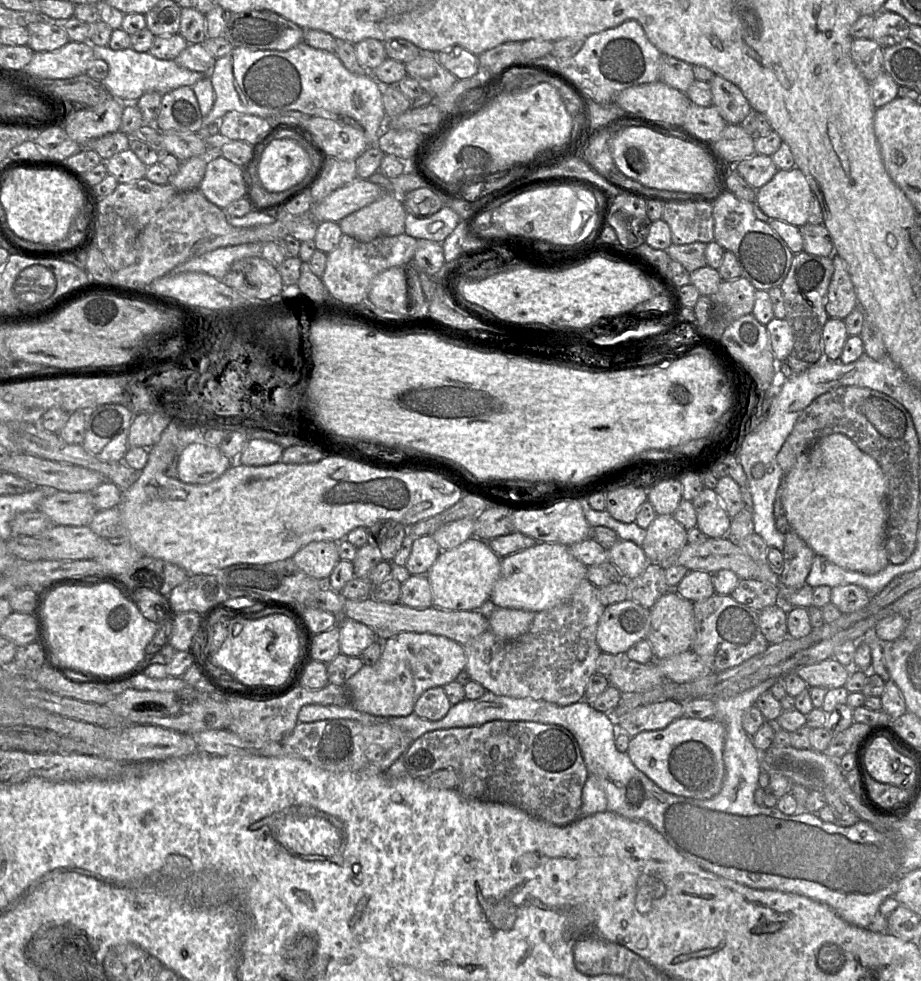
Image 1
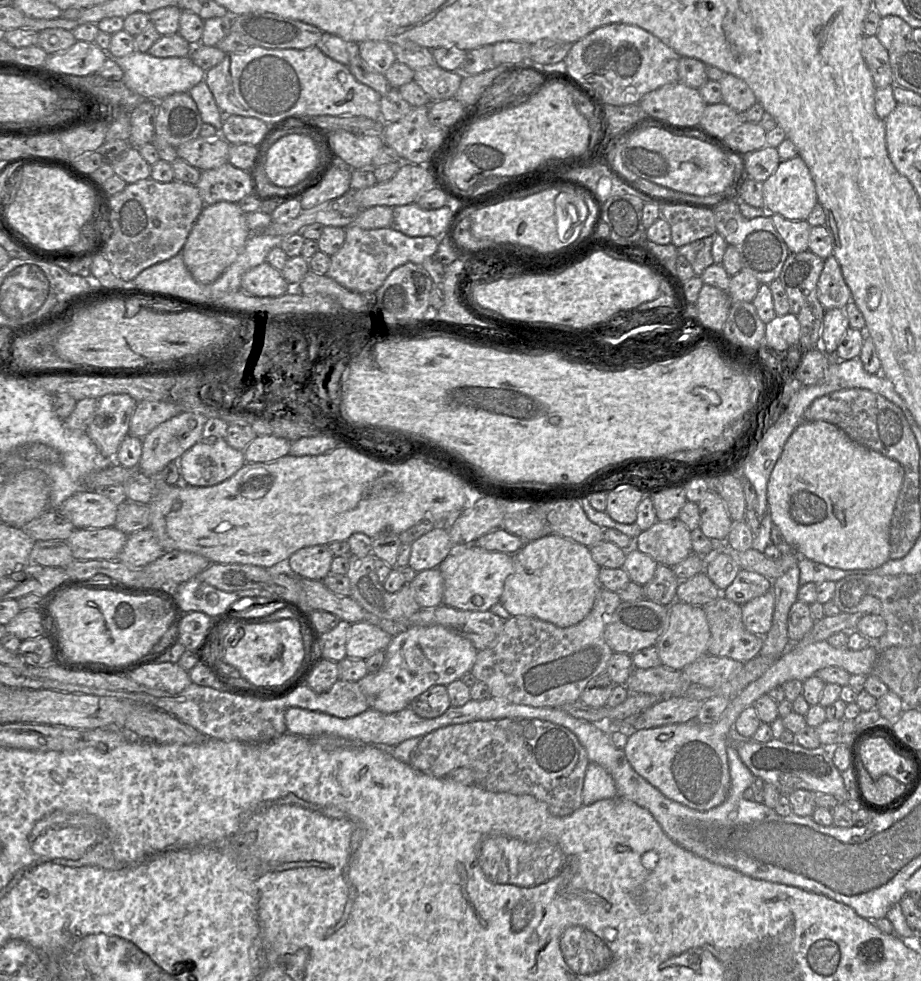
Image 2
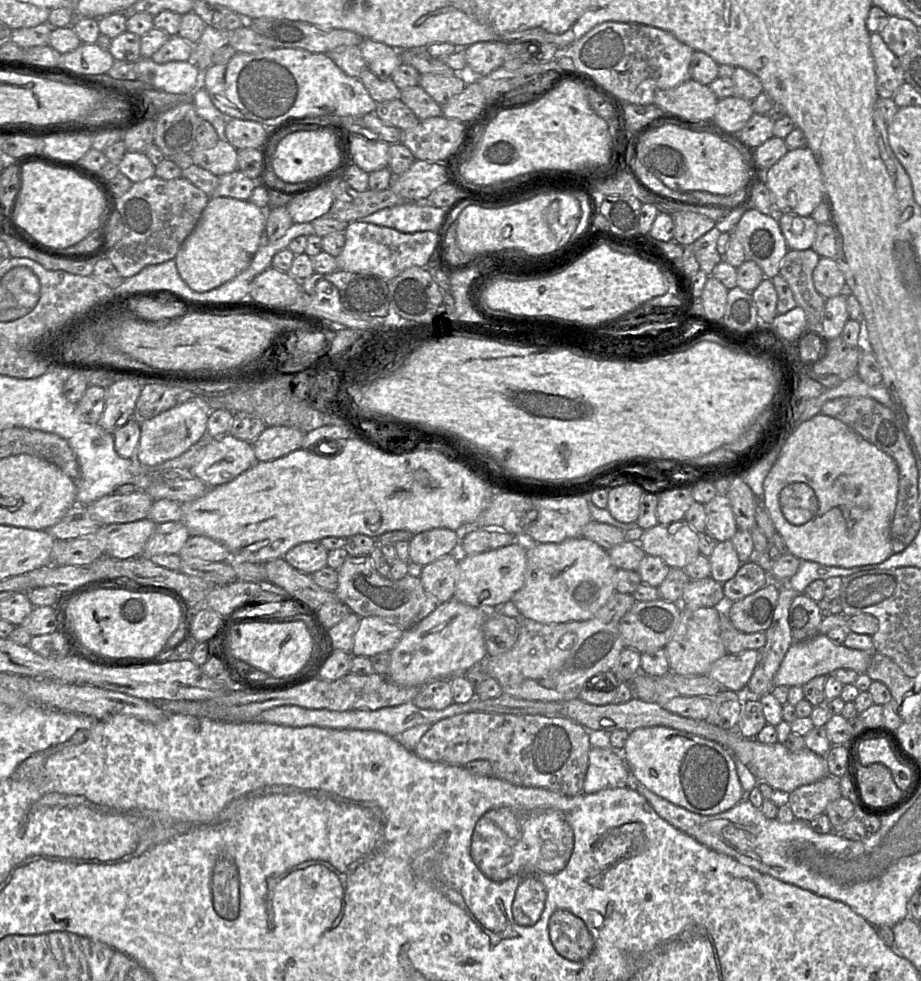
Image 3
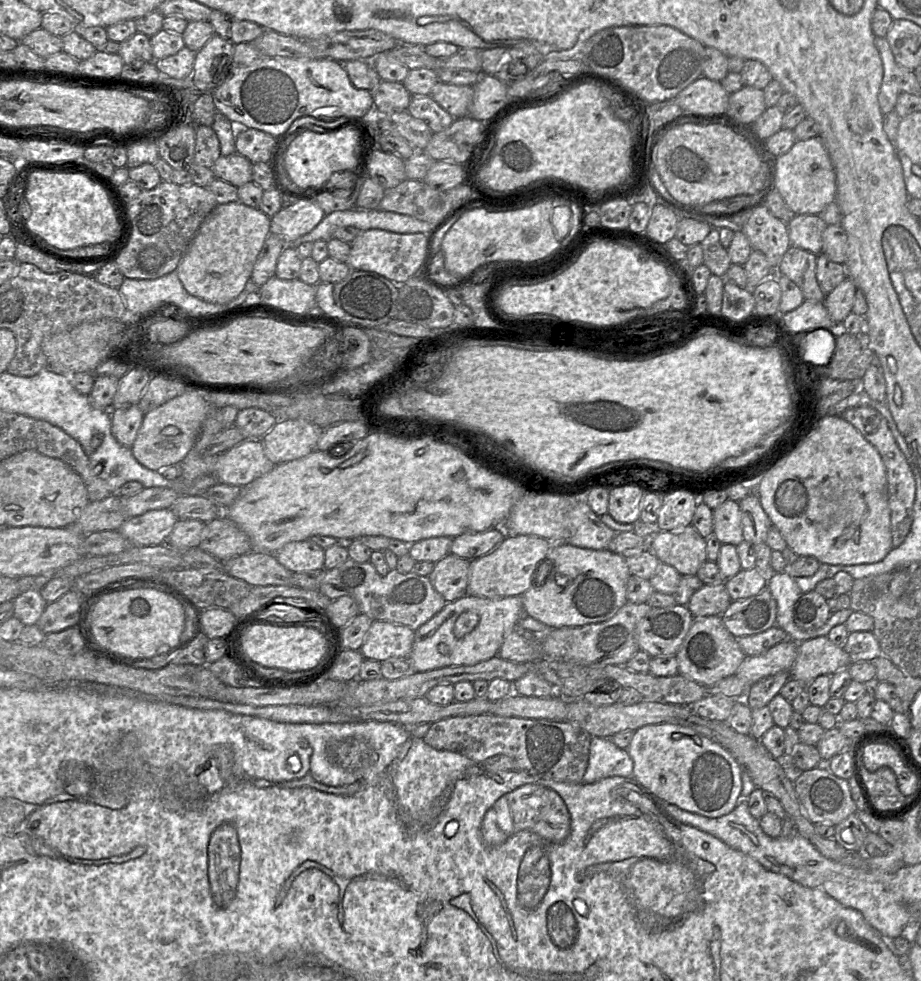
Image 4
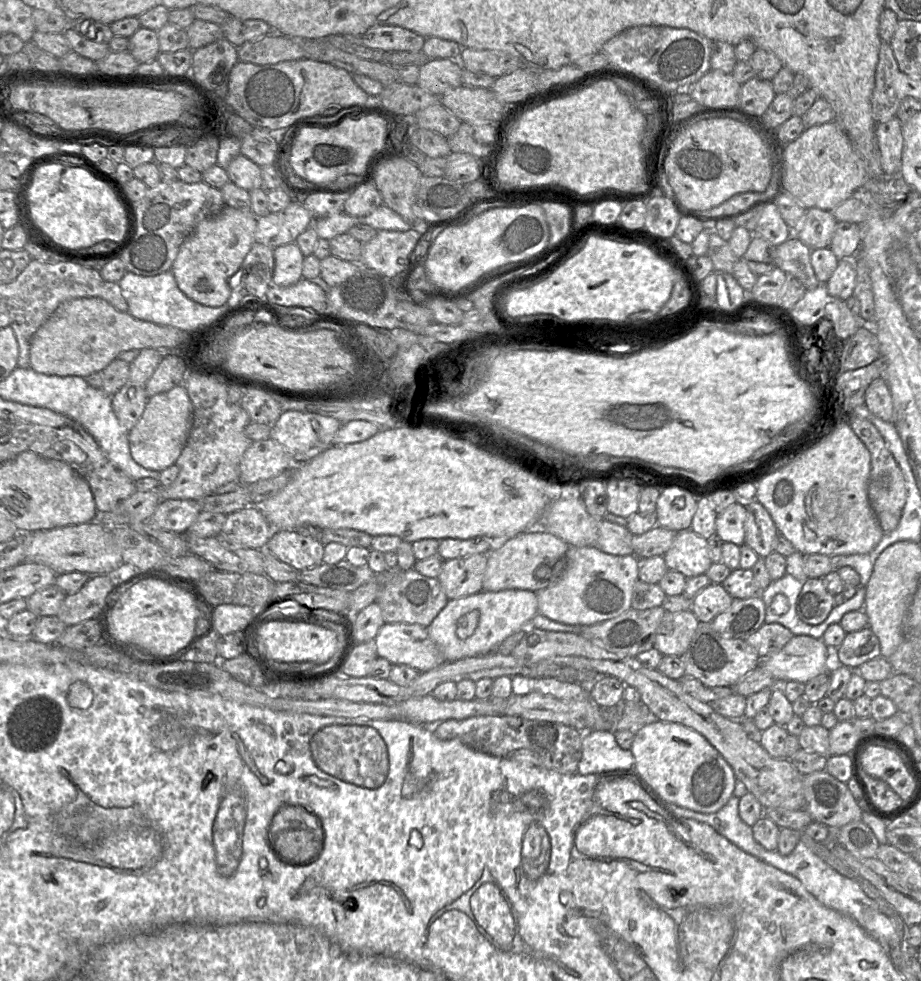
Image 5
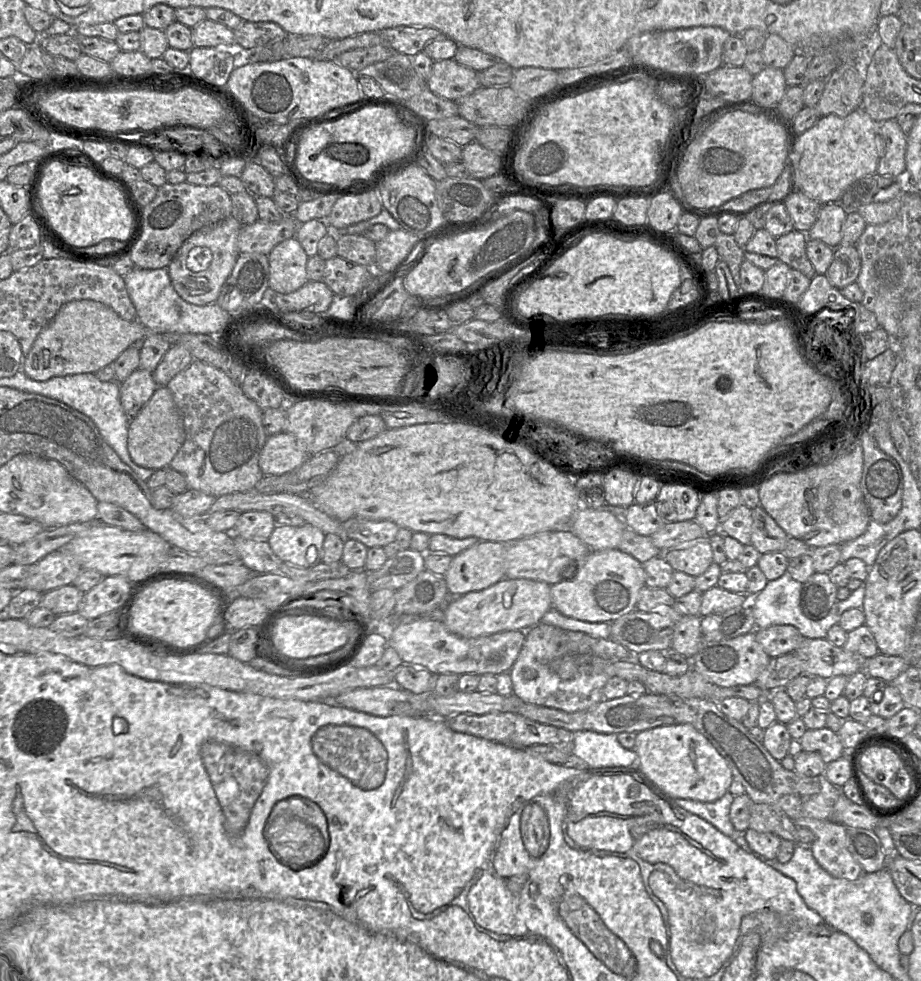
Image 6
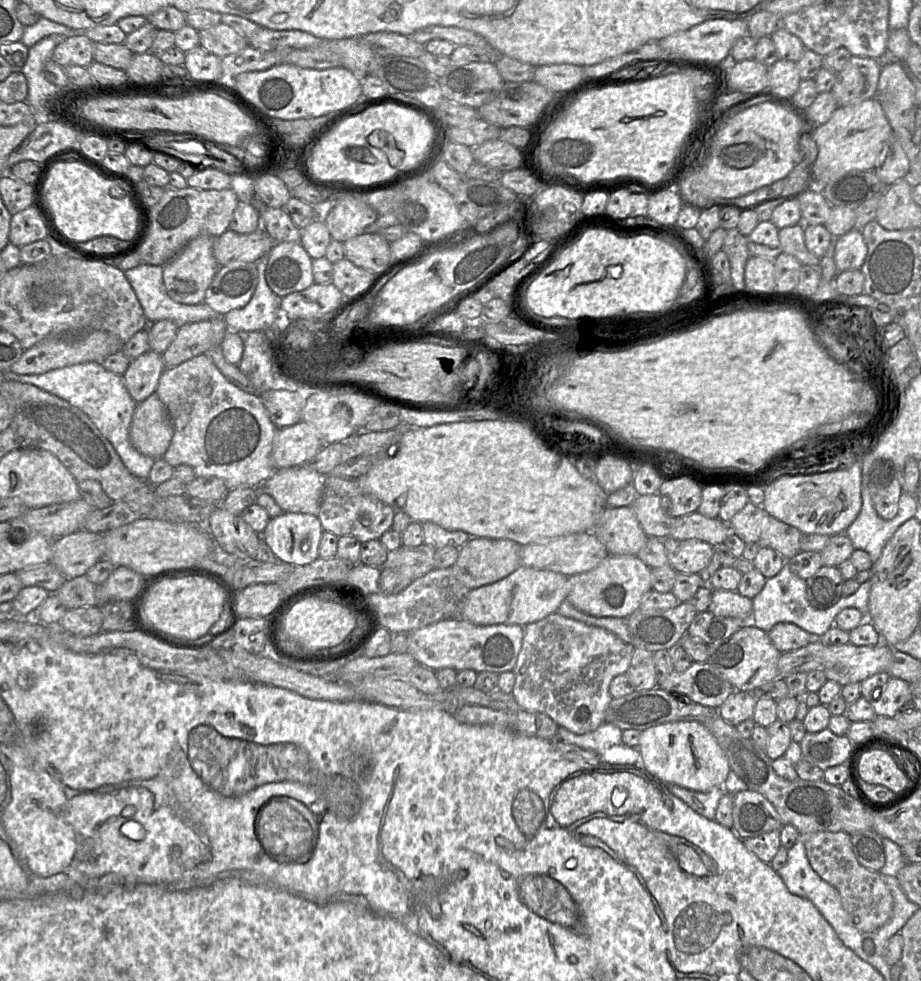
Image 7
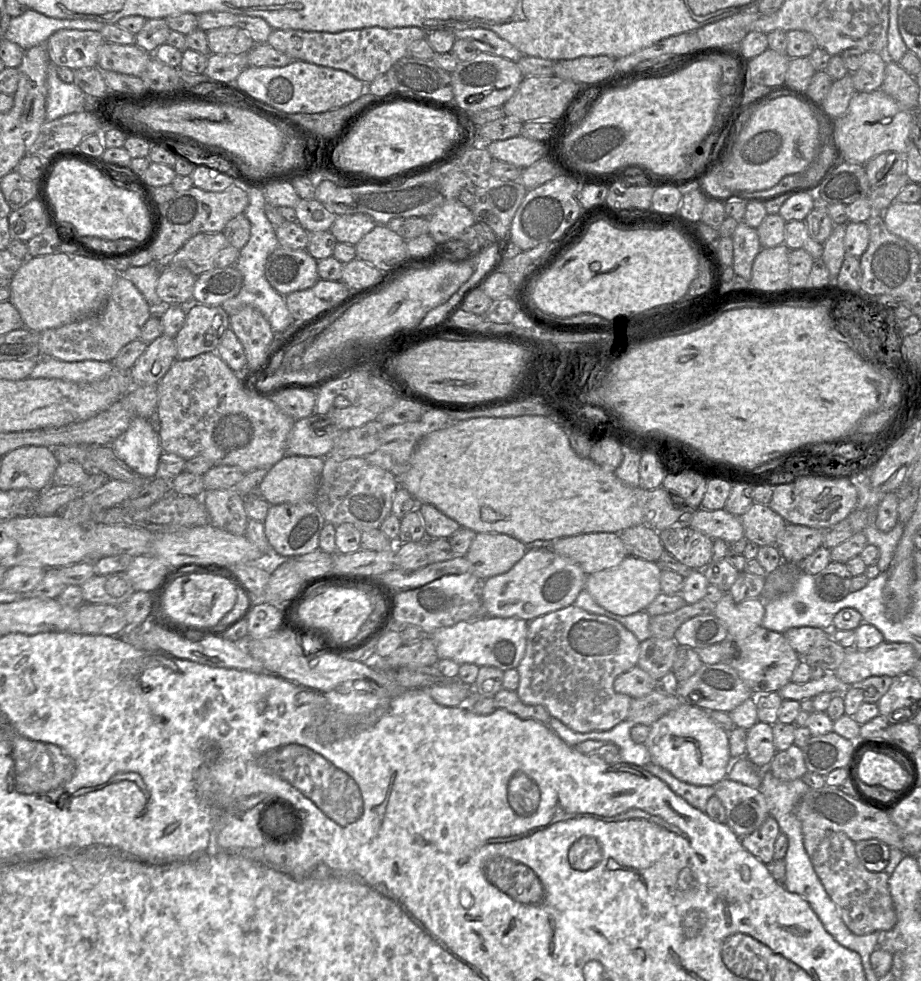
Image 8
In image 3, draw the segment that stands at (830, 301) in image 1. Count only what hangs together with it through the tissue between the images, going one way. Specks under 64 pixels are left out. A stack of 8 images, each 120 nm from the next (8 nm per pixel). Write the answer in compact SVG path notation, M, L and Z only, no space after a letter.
M820 257L813 271L816 290L825 298L842 294L846 291L846 280L833 258Z

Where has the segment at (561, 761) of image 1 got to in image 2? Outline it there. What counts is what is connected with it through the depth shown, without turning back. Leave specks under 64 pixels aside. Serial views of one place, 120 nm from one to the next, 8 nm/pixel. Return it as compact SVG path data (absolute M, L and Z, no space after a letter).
M493 719L493 720L478 720L461 724L452 724L445 727L441 727L433 732L425 735L419 741L417 746L414 748L413 752L409 757L408 764L411 765L415 770L427 774L432 777L445 777L452 770L459 767L468 767L474 772L475 782L474 784L492 792L507 792L516 795L529 794L534 796L536 799L544 802L549 812L557 817L565 817L572 814L574 811L583 806L582 801L582 791L584 786L584 779L587 767L590 763L587 751L585 747L581 744L579 738L567 727L559 724L552 723L550 721L544 721L541 719Z

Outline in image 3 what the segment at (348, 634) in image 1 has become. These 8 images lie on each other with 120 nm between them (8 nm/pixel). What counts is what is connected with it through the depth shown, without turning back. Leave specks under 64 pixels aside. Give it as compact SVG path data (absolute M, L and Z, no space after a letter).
M380 617L360 618L353 636L351 654L372 657L381 652L390 652L399 642L403 631Z

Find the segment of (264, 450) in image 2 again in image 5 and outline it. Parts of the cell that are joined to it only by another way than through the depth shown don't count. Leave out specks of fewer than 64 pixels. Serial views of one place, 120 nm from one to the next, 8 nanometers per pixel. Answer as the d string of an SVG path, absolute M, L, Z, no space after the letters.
M283 411L272 427L270 438L285 448L294 465L300 465L332 446L341 425L332 417L316 413Z

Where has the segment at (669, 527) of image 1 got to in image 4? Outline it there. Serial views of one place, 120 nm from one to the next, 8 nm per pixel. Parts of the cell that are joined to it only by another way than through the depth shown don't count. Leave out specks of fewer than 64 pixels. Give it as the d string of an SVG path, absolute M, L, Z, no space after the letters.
M692 526L659 531L650 537L650 550L660 562L674 567L683 575L696 575L707 561L706 539Z

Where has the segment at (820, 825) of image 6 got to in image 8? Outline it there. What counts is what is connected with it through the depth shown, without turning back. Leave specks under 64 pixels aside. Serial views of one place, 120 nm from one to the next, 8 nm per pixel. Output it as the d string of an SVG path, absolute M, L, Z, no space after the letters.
M827 833L810 860L815 873L831 900L838 906L838 912L851 932L856 935L866 935L876 931L889 931L896 925L897 915L889 888L891 875L884 871L871 872L867 870L856 855L855 843L845 833Z

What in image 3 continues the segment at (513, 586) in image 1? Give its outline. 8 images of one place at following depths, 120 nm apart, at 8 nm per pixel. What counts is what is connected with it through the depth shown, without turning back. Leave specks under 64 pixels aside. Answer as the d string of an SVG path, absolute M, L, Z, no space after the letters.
M584 537L569 538L560 543L528 543L526 557L524 585L511 598L522 618L542 624L589 620L616 592L615 574L618 569L605 549Z

